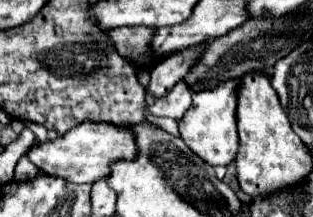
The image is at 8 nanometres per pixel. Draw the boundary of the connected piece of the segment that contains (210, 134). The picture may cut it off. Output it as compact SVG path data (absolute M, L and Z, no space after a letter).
M227 80L213 90L203 90L193 94L193 104L179 120L181 140L207 164L227 166L239 148L237 128L235 128L235 80Z

